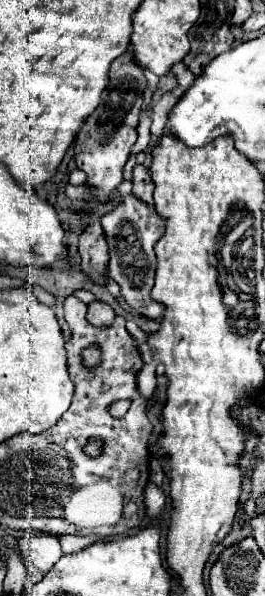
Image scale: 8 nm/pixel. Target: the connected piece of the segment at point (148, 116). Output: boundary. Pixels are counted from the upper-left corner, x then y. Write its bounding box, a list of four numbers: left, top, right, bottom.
[124,107,152,179]

